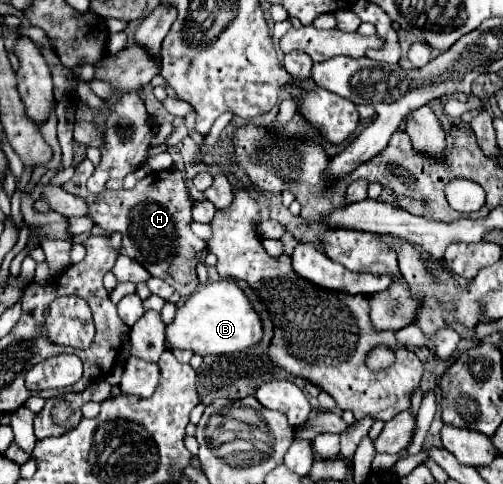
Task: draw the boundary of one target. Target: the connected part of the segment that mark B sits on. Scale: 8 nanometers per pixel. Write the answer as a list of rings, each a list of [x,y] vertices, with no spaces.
[[[219,280],[201,286],[177,308],[173,322],[165,328],[165,336],[171,348],[187,348],[201,356],[222,356],[257,344],[263,338],[263,328],[259,316],[237,284],[233,280]]]

